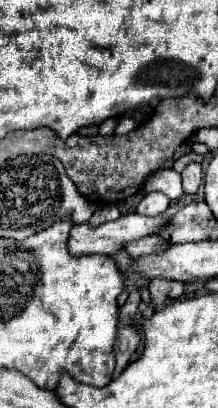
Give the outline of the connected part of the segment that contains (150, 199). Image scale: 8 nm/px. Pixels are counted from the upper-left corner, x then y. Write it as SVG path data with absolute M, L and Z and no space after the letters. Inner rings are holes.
M150 192L142 198L142 202L138 204L136 212L142 216L160 216L162 212L166 212L170 206L170 198L162 192Z

